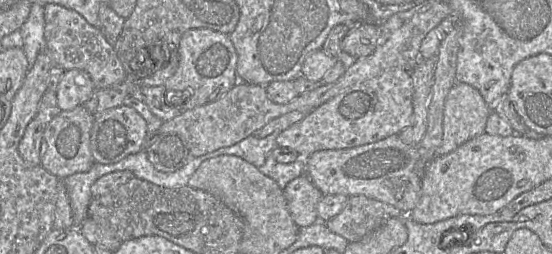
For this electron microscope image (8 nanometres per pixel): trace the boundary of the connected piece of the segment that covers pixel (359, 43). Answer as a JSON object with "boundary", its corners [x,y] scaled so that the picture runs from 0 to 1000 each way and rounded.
{"boundary":[[[650,94],[620,157],[618,189],[641,228],[663,224],[674,213],[690,142],[688,94]]]}

